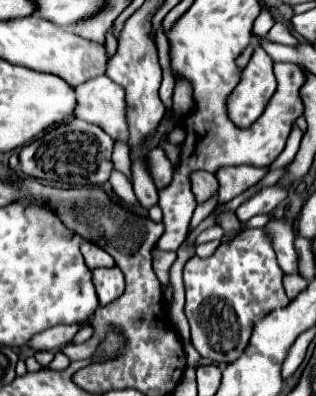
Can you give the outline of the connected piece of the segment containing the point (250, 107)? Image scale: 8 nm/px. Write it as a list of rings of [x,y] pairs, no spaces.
[[[252,53],[252,59],[242,73],[242,81],[228,99],[230,119],[240,127],[248,127],[262,115],[266,101],[274,91],[276,79],[272,75],[272,59],[268,53]]]

